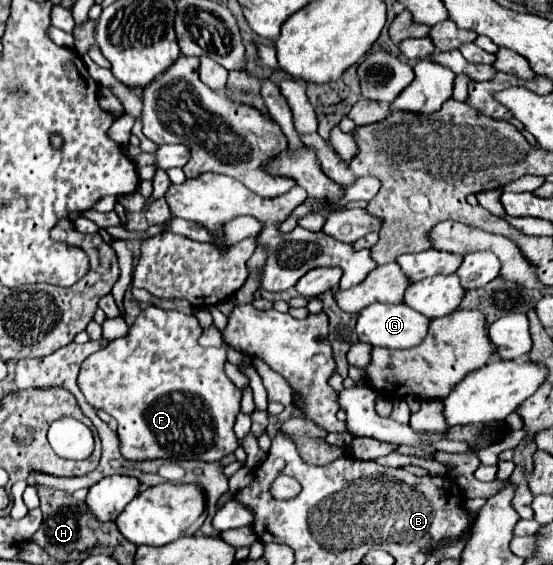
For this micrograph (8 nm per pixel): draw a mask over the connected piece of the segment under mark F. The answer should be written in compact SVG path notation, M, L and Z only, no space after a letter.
M149 305L147 309L143 309L139 313L139 317L135 319L135 323L129 327L129 333L113 339L105 349L89 355L89 359L83 361L81 371L79 371L79 389L83 391L85 399L89 405L93 405L95 409L101 409L105 413L109 413L117 423L119 423L119 441L121 441L121 455L127 461L149 461L149 459L171 459L171 461L183 461L183 459L195 459L195 461L221 461L225 455L235 453L241 443L237 441L237 435L233 433L233 423L235 423L235 415L241 409L239 401L241 401L241 389L235 387L235 383L225 375L223 365L227 361L225 357L225 349L205 349L199 345L199 337L203 333L203 327L199 325L195 315L185 315L181 311L165 311L159 307Z

